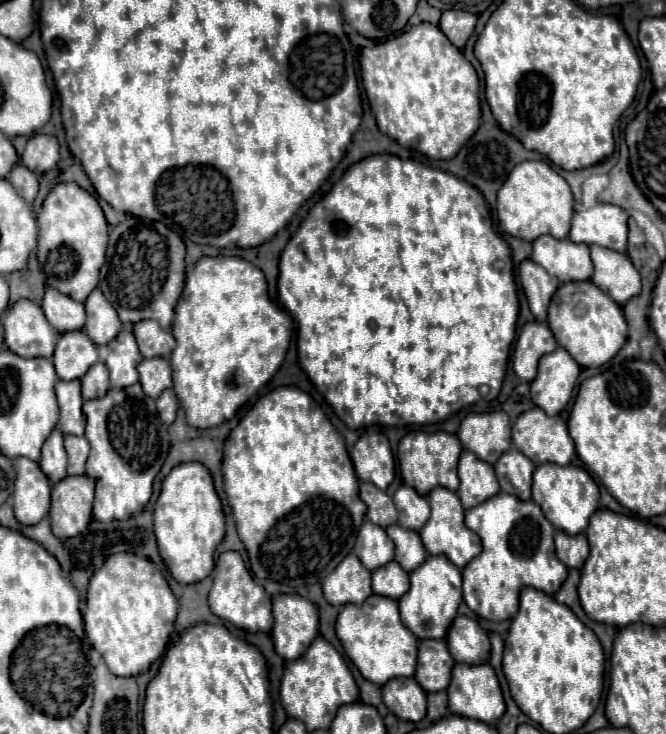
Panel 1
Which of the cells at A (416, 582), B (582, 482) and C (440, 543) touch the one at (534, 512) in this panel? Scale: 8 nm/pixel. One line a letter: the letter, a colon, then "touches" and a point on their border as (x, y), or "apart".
A: touches (462, 585)
B: touches (544, 513)
C: touches (478, 538)

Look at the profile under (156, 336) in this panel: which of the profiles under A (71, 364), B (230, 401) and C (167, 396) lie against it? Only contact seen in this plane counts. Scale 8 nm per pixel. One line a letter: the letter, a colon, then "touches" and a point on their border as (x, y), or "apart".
A: apart
B: touches (174, 343)
C: apart

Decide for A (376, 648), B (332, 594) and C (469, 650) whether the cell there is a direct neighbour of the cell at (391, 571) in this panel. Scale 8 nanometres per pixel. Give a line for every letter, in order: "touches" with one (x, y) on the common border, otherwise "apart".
A: touches (385, 596)
B: touches (371, 583)
C: apart

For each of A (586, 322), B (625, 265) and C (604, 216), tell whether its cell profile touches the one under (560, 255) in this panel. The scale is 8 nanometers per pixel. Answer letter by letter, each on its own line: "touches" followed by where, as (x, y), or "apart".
A: touches (575, 280)
B: touches (591, 263)
C: touches (577, 242)

